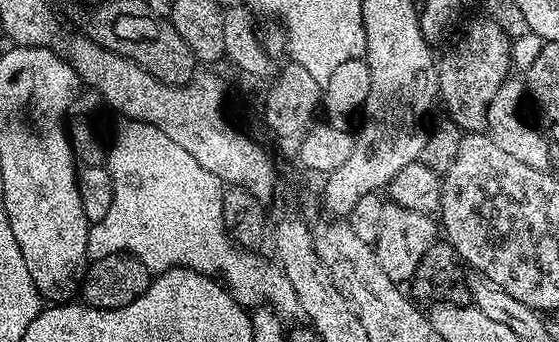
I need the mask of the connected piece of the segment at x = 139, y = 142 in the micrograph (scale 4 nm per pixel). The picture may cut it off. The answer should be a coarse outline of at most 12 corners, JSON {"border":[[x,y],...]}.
{"border":[[127,120],[108,149],[112,207],[88,254],[191,269],[243,307],[296,291],[237,244],[223,182],[164,131]]}

